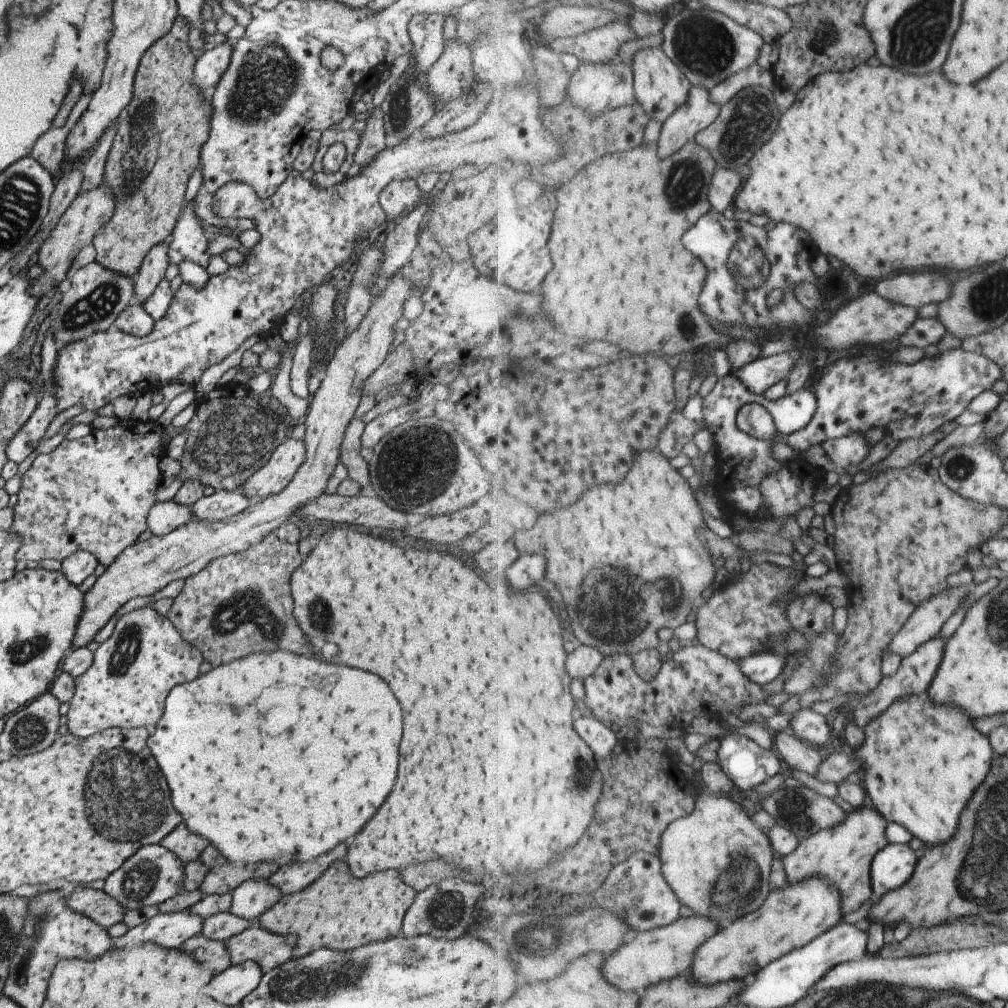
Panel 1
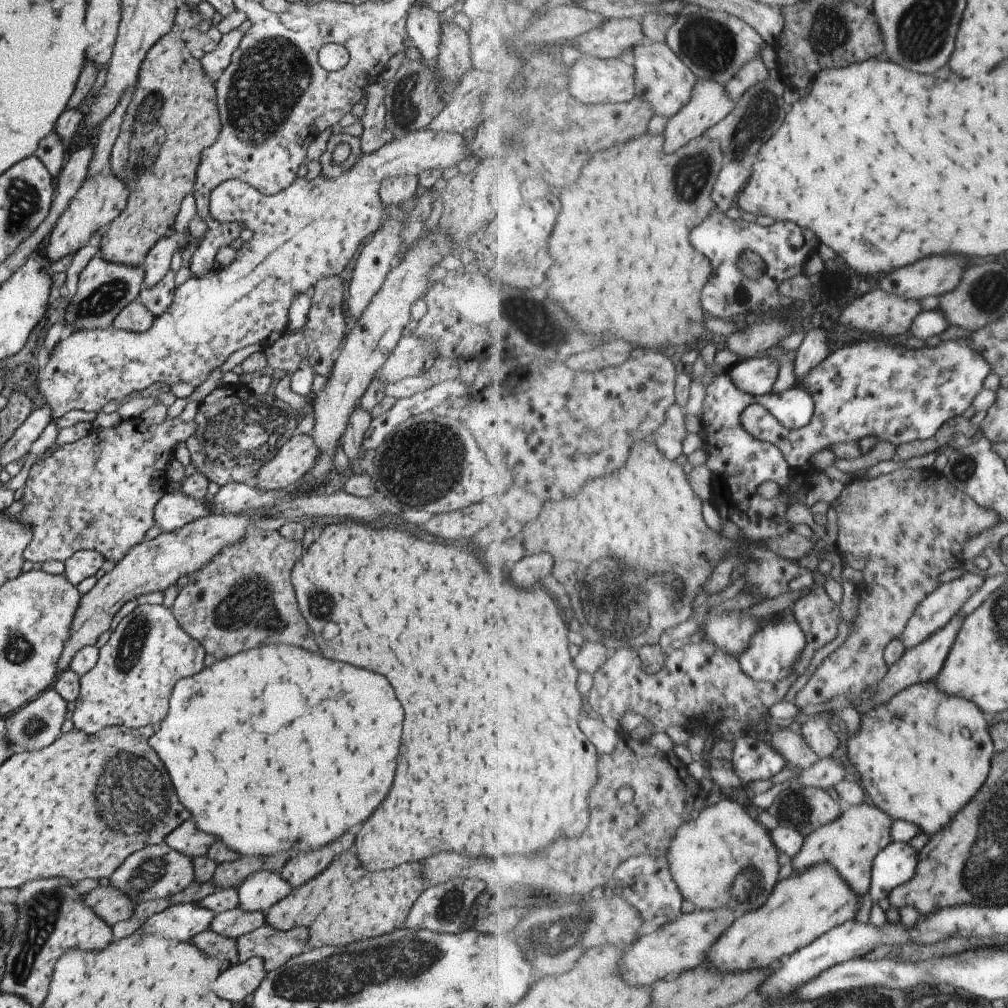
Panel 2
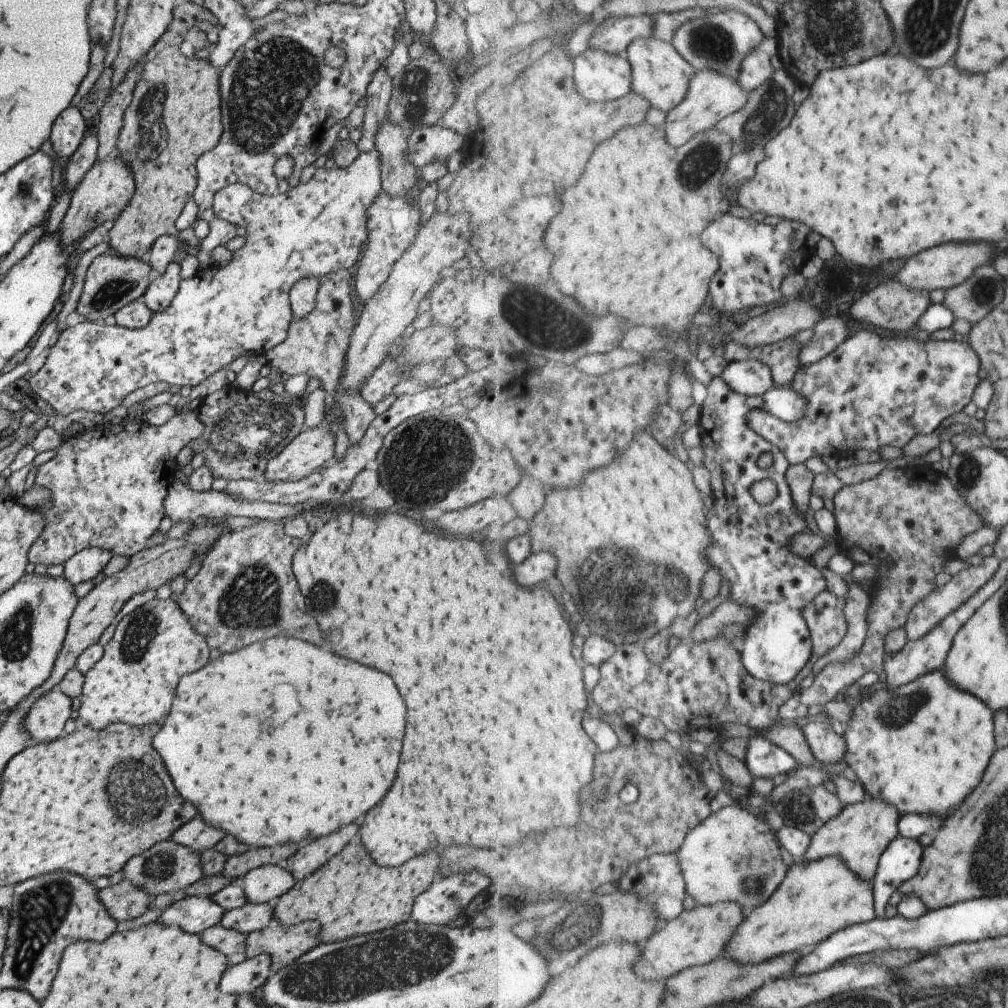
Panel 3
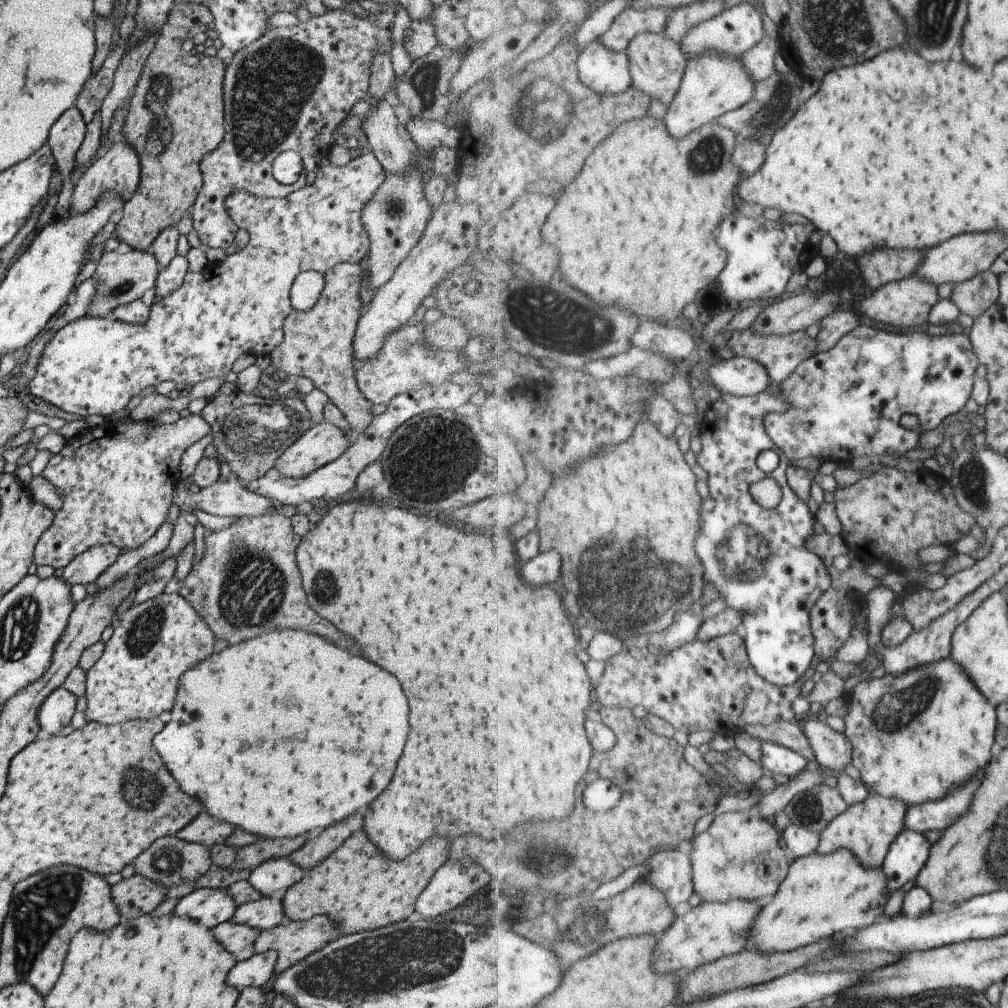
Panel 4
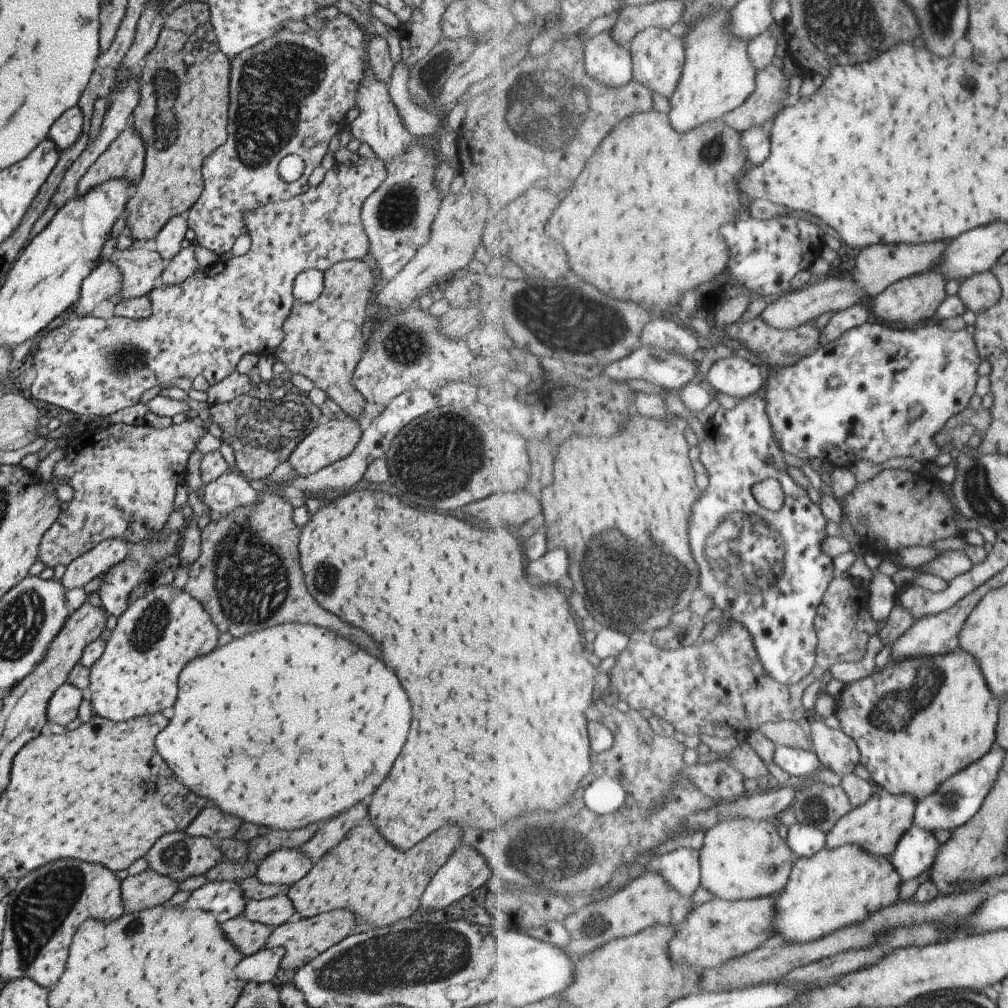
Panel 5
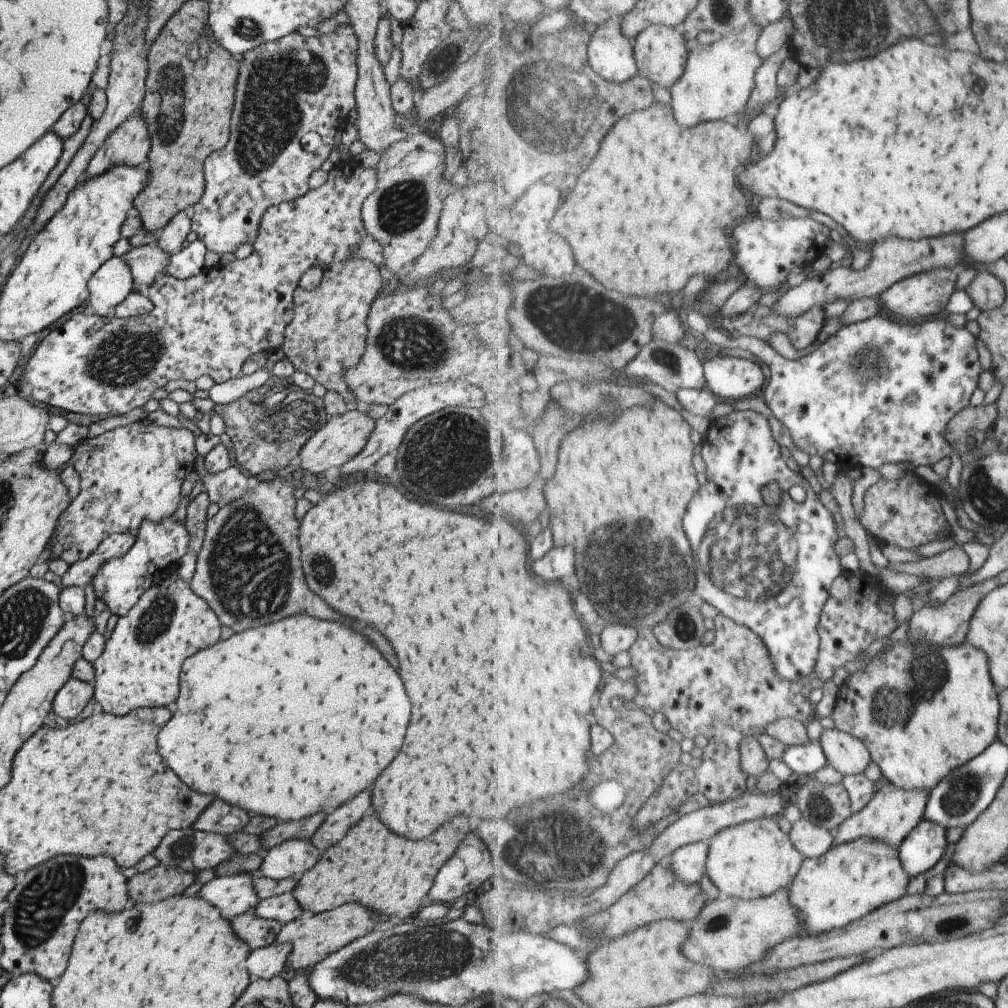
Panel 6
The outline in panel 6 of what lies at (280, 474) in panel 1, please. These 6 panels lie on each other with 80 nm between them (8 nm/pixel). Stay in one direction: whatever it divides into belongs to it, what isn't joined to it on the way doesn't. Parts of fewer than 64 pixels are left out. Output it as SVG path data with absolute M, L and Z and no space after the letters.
M364 407L356 410L349 410L341 414L341 416L329 417L318 430L313 432L312 436L301 446L301 450L297 452L300 457L299 466L302 472L309 472L311 474L329 474L331 470L336 470L341 464L345 464L347 460L351 460L361 448L365 446L371 430L373 430L375 421L371 420L365 414Z

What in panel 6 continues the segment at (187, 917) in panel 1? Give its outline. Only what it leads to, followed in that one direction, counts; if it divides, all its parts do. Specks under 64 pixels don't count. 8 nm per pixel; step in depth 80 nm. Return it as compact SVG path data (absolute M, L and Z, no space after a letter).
M231 874L210 879L197 891L195 896L203 898L219 910L221 918L230 920L253 909L260 900L253 892L251 878L261 877L255 874Z

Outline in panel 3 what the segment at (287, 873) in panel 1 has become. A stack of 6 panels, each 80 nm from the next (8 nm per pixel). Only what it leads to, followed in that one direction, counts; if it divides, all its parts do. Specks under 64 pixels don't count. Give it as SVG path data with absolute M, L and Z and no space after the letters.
M347 824L347 826L341 826L341 830L335 830L335 834L331 832L323 838L311 840L309 844L299 848L303 852L295 852L293 856L289 856L283 867L293 876L293 880L303 880L309 874L313 874L317 866L325 864L329 856L337 854L355 836L355 832L357 832L357 826Z

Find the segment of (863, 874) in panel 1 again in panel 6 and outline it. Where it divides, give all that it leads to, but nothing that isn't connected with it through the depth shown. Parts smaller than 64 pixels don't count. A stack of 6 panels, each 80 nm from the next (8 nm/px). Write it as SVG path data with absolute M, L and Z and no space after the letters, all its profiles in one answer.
M888 780L878 784L875 797L861 812L852 814L835 833L835 845L853 842L855 840L881 840L893 848L900 848L908 839L909 834L924 820L925 808L928 808L929 794L926 790L901 790Z

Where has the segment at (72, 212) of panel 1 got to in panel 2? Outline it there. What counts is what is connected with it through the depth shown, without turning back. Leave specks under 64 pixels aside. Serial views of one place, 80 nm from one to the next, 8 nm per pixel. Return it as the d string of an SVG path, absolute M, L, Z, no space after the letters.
M109 168L101 173L85 177L81 186L75 191L73 198L68 202L65 210L55 221L54 227L49 234L48 244L44 248L43 258L48 262L53 262L86 245L93 232L106 228L125 208L127 199L125 183L109 171Z

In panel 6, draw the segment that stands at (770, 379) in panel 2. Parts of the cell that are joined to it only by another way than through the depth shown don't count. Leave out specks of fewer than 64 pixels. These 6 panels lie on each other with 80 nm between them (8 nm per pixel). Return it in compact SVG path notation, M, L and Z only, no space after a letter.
M731 356L711 358L704 363L704 374L708 389L721 401L729 403L747 396L753 397L755 392L759 394L759 390L763 390L763 384L765 384L765 374L761 366L744 358L731 358Z

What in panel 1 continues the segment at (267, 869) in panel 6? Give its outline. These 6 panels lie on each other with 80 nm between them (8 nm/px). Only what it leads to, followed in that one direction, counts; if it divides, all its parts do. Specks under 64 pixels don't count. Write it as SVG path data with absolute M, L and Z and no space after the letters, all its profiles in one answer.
M264 878L243 881L231 894L228 911L250 921L257 920L262 912L269 910L283 896L276 886Z

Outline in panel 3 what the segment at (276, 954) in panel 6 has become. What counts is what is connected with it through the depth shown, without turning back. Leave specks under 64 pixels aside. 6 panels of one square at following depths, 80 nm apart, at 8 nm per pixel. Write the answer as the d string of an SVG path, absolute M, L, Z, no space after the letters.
M257 955L228 967L221 976L219 988L221 992L233 994L234 997L251 994L265 983L270 974L269 956Z

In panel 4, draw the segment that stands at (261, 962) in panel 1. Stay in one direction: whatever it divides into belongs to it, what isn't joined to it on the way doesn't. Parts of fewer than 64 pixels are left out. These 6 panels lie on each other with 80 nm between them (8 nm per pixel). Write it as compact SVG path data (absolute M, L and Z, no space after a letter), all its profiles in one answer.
M313 916L309 919L291 920L284 919L282 923L277 924L274 928L261 930L257 934L257 940L253 942L253 952L263 953L273 951L277 954L275 965L273 966L273 974L285 971L289 966L293 966L304 960L309 954L313 954L323 948L327 942L337 938L337 926L327 918L327 916Z

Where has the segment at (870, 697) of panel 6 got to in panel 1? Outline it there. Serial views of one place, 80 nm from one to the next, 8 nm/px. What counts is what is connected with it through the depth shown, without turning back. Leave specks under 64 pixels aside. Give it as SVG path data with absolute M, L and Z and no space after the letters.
M925 691L923 695L907 695L897 699L887 711L882 712L879 716L876 716L875 719L870 720L863 729L865 732L865 740L862 742L861 748L853 750L853 752L857 754L864 763L864 786L873 806L875 806L890 823L895 821L899 824L904 824L917 838L921 838L927 846L941 844L941 842L949 840L949 838L957 832L959 818L961 818L963 810L967 808L971 796L973 796L975 790L985 782L985 778L988 778L989 771L992 770L992 763L995 761L995 752L990 735L981 734L981 732L973 726L973 719L967 714L964 708L957 705L939 704L929 696L928 691Z

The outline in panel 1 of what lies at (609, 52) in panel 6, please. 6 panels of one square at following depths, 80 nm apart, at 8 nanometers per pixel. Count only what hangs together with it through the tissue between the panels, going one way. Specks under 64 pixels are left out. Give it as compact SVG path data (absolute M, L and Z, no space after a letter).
M620 58L606 63L579 62L571 74L566 92L575 106L587 109L595 115L635 104L634 68L632 63L625 64Z

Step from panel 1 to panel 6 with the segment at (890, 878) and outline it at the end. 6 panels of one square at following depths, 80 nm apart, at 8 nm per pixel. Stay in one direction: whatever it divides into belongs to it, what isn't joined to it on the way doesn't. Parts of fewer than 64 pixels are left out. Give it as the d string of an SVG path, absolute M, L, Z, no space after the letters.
M924 819L899 848L905 872L915 877L931 870L943 858L947 845L947 828Z

